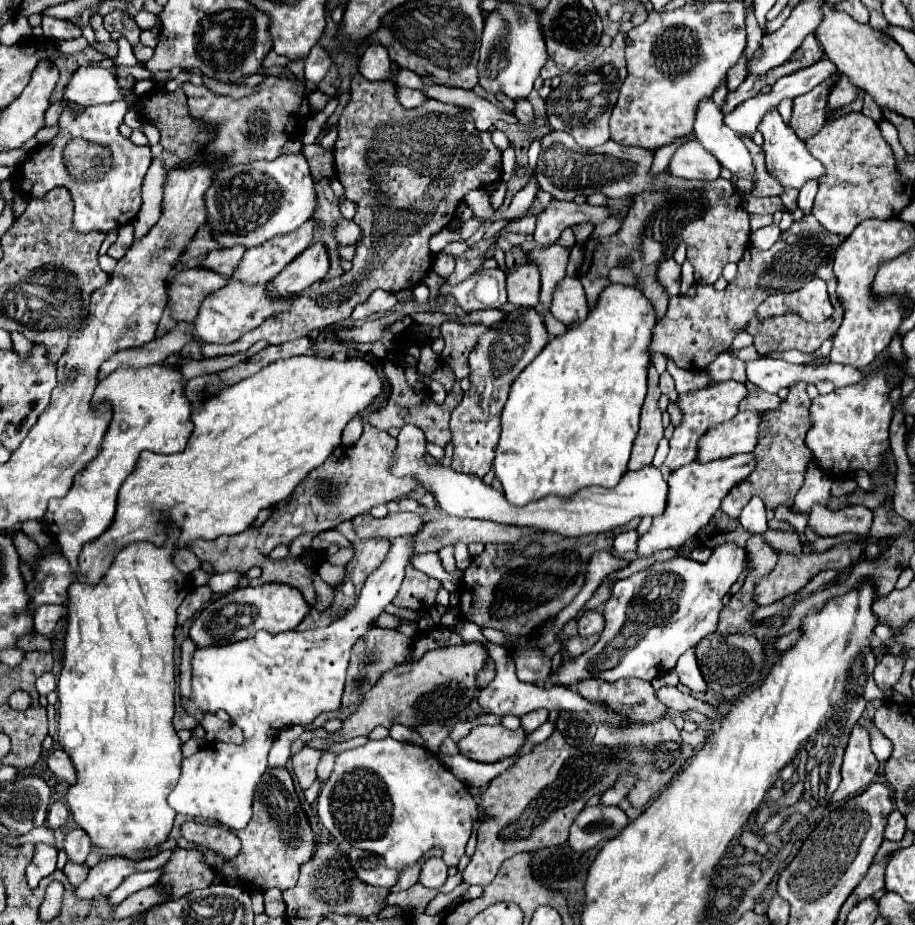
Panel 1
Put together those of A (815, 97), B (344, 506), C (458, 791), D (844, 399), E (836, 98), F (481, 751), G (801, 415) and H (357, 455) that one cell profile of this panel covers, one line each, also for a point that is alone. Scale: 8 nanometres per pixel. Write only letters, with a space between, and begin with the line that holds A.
A
B H
C
D
E
F
G

